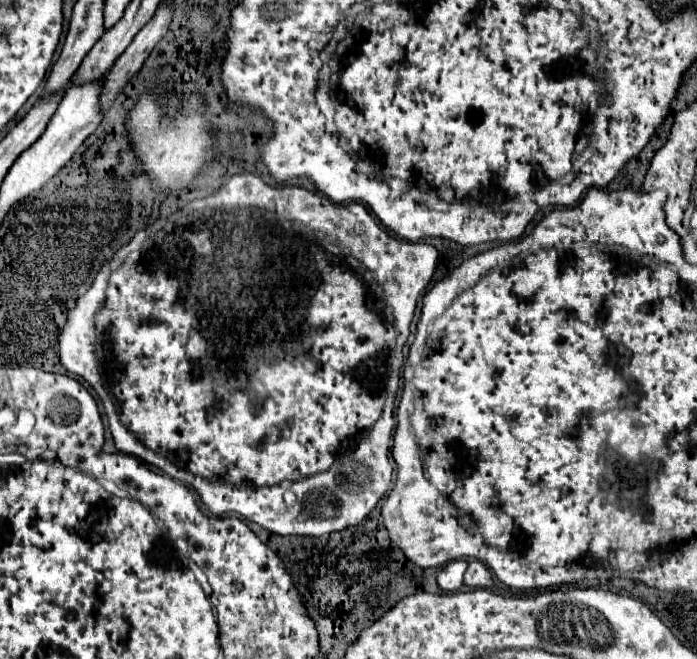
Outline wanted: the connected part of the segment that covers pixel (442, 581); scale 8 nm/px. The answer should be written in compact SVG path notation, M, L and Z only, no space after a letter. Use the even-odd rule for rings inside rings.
M454 560L454 562L446 564L442 568L442 572L438 574L438 586L444 592L456 592L456 590L460 590L466 568L468 568L468 562L466 560Z

